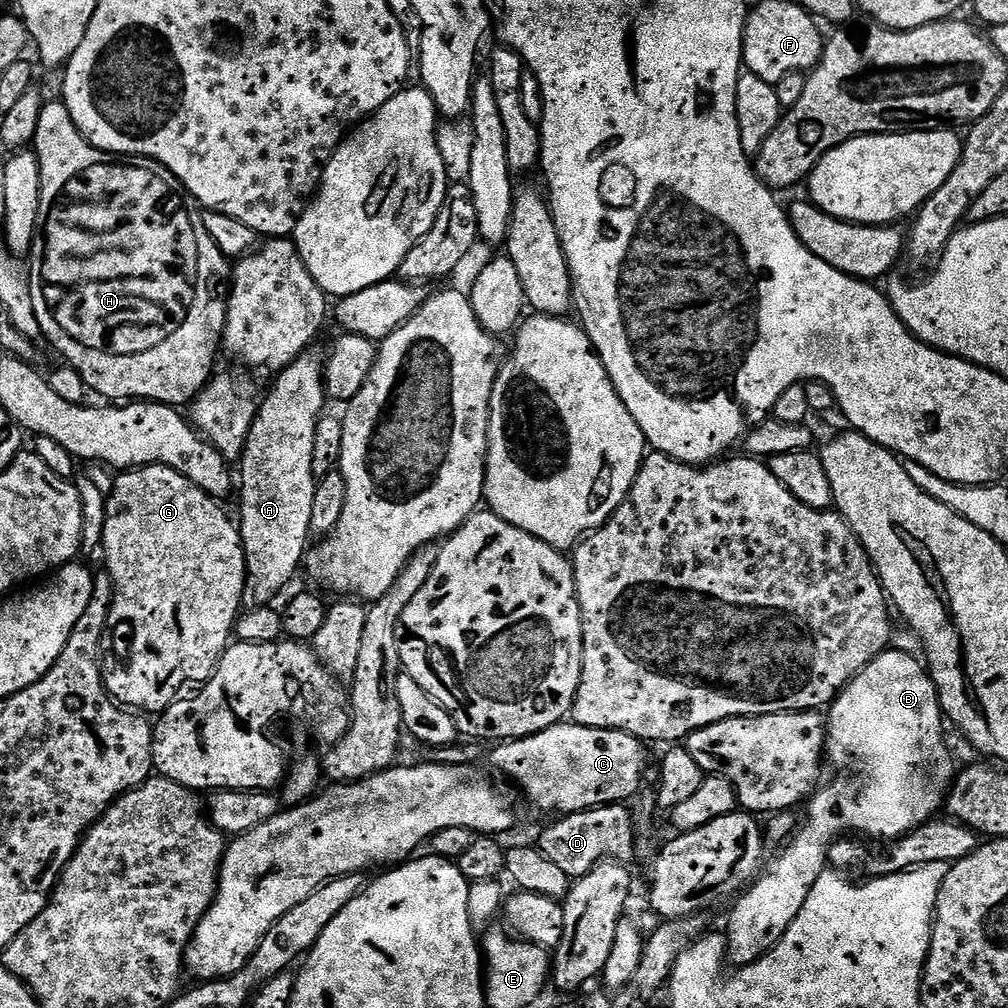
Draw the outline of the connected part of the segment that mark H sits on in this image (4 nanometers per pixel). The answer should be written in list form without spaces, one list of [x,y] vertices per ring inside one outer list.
[[[62,103],[45,104],[38,118],[38,130],[34,141],[36,157],[42,170],[42,202],[40,203],[40,228],[32,243],[28,280],[34,314],[38,318],[40,335],[49,340],[71,368],[81,376],[85,385],[92,388],[108,402],[155,402],[169,406],[191,405],[214,375],[212,367],[216,355],[222,352],[224,327],[228,321],[228,293],[230,280],[229,257],[214,246],[214,238],[206,234],[201,209],[184,191],[184,184],[172,175],[171,170],[149,156],[118,156],[96,148],[78,130],[70,118],[70,110]]]

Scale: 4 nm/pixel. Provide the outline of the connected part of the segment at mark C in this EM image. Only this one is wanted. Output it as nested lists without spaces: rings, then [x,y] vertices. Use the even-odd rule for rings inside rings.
[[[561,722],[559,724],[551,724],[546,730],[535,732],[532,736],[523,736],[521,740],[510,740],[500,742],[495,745],[496,748],[492,752],[492,764],[504,776],[509,776],[518,787],[524,791],[524,796],[537,808],[540,812],[556,812],[552,814],[567,814],[569,812],[584,812],[587,808],[603,808],[606,804],[618,804],[628,802],[628,799],[635,794],[640,788],[640,783],[644,780],[644,748],[637,736],[632,736],[629,732],[619,732],[618,730],[610,730],[609,728],[591,728],[590,726],[582,726],[575,722]]]

